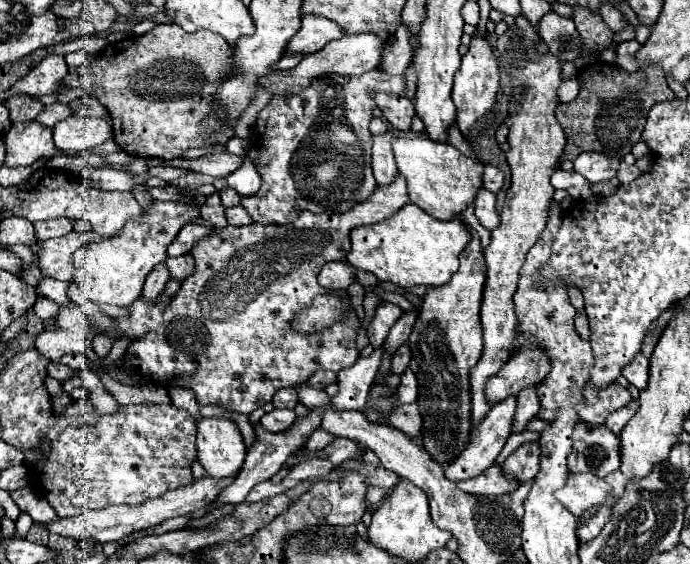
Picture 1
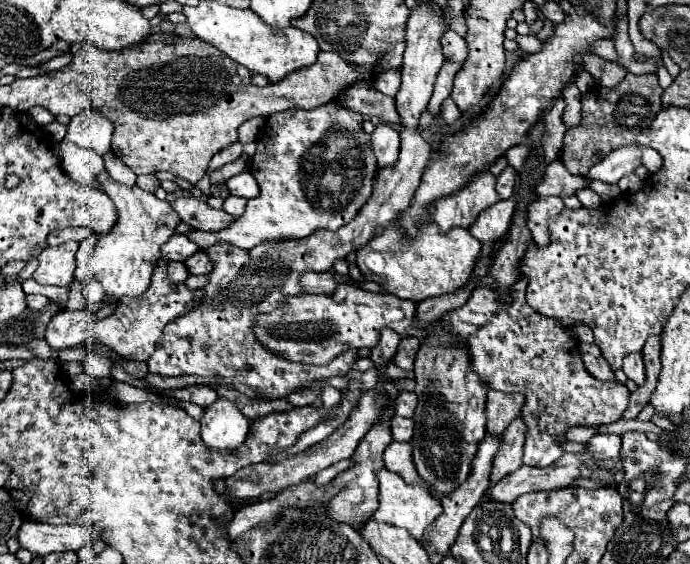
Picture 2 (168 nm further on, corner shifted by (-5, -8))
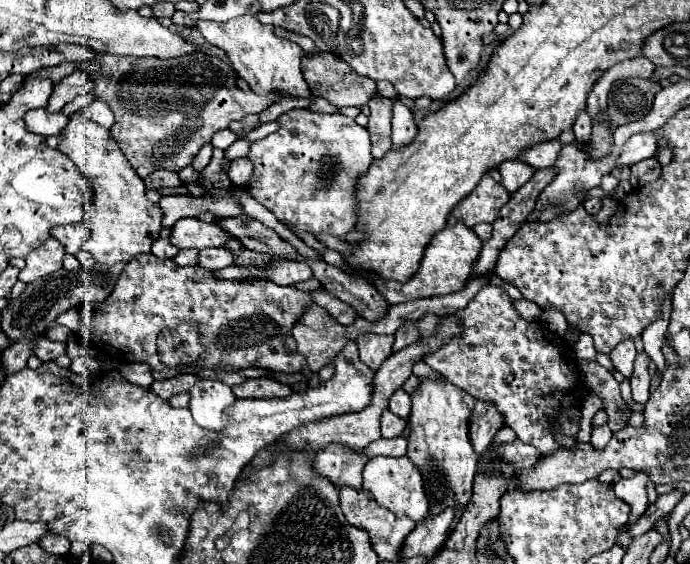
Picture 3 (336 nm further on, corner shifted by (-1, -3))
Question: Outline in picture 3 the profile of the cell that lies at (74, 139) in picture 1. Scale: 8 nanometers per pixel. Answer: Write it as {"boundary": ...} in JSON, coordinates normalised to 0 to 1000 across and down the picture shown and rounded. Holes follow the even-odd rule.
{"boundary":[[[146,176],[132,179],[123,193],[117,193],[117,204],[126,207],[126,211],[132,211],[132,215],[138,215],[141,222],[146,222],[146,225],[152,225],[152,229],[161,229],[161,222],[164,222],[164,215],[167,215],[158,186],[149,183]]]}

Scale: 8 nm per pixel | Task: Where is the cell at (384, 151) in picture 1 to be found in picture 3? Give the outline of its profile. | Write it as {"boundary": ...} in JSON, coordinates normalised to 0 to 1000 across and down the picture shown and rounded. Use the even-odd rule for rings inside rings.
{"boundary":[[[543,172],[535,179],[535,222],[532,232],[538,239],[549,239],[549,243],[567,243],[567,179],[555,176],[555,172]]]}

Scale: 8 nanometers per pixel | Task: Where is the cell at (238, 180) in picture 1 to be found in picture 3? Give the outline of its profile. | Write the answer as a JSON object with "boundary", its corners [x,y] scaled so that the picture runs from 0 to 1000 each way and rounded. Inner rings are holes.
{"boundary":[[[358,278],[341,282],[335,289],[332,303],[329,303],[329,310],[332,310],[332,317],[335,317],[335,324],[341,332],[358,332],[358,324],[364,317],[364,307],[367,307],[367,293],[364,293],[364,285]]]}

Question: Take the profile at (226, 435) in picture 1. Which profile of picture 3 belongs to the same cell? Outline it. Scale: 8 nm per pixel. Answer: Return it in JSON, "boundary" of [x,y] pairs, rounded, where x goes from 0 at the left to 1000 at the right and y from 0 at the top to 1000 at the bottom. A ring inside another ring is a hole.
{"boundary":[[[291,672],[274,693],[274,729],[288,757],[303,764],[323,764],[329,757],[329,725],[341,715],[341,700],[332,683],[320,676]]]}

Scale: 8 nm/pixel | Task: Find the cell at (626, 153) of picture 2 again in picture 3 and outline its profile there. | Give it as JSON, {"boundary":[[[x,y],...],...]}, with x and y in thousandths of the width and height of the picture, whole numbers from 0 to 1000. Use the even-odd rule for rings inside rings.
{"boundary":[[[923,236],[912,243],[912,250],[903,257],[897,278],[891,282],[894,296],[914,296],[932,282],[941,282],[952,271],[952,254],[949,254],[946,236]]]}

